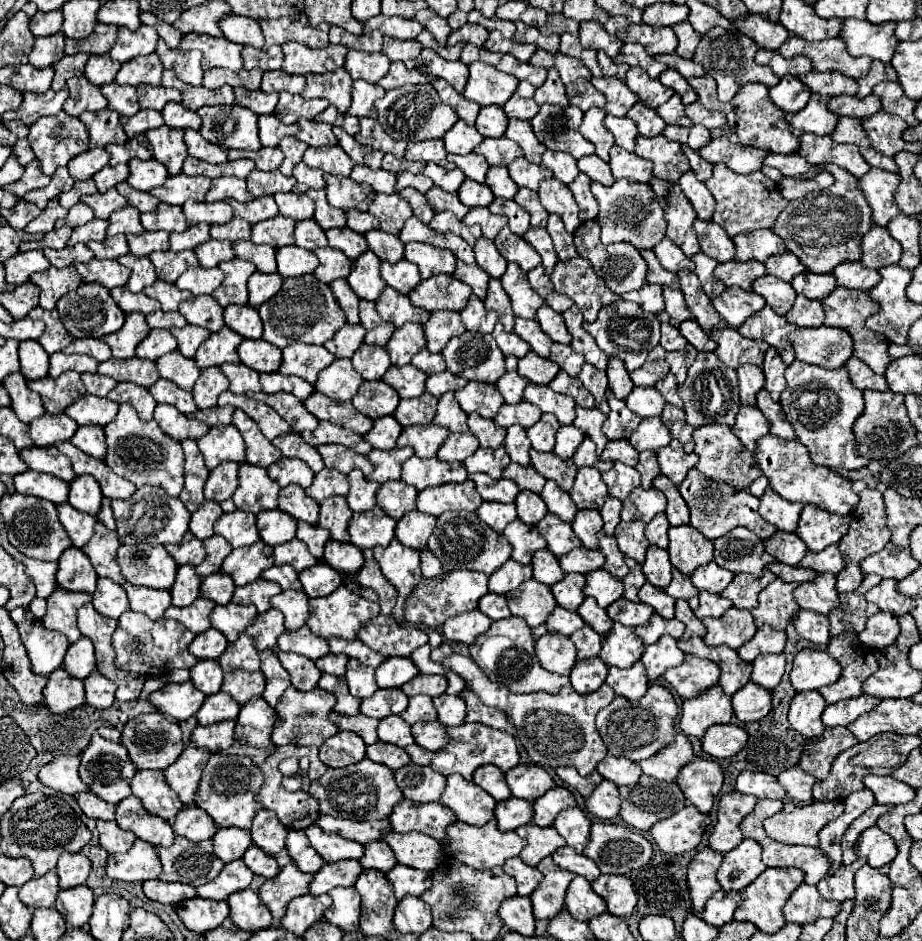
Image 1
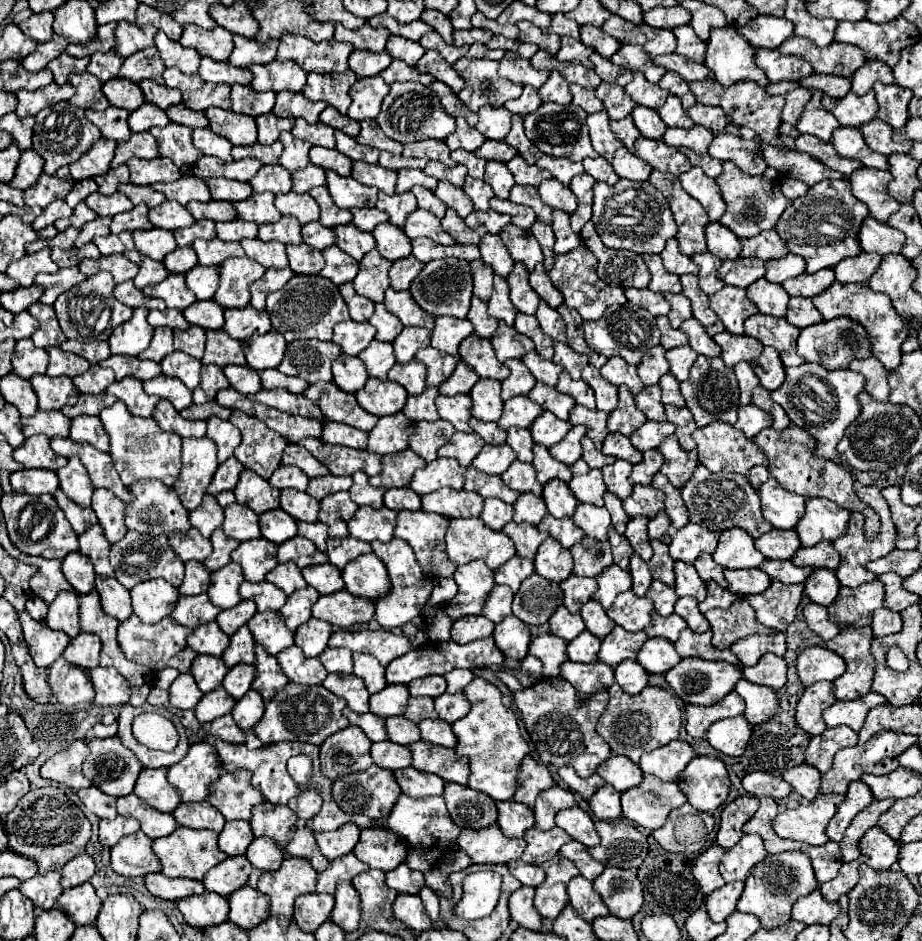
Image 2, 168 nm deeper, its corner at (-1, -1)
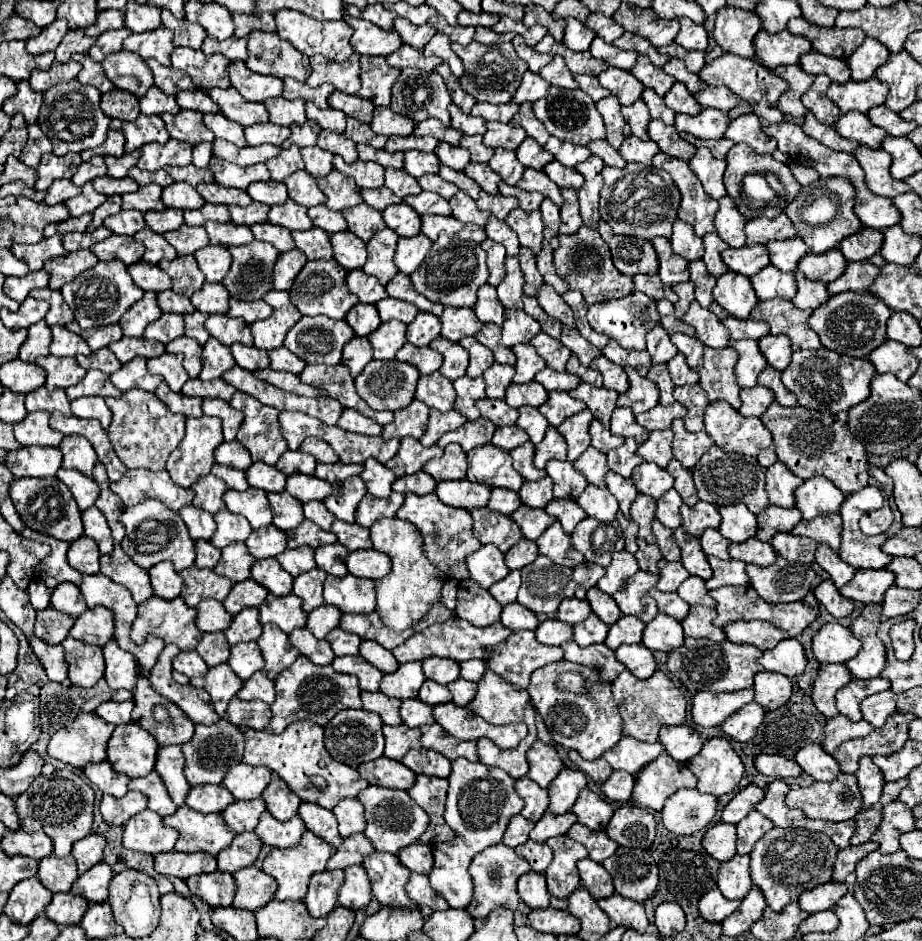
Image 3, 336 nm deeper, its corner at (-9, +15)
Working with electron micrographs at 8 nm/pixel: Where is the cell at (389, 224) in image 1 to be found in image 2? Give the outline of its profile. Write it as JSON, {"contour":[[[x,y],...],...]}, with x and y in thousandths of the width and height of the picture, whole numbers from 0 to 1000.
{"contour":[[[411,204],[411,213],[409,213],[407,219],[422,227],[422,236],[424,238],[437,242],[441,227],[452,221],[452,213],[450,213],[450,208],[446,204],[426,206],[426,208],[420,208],[420,206]]]}

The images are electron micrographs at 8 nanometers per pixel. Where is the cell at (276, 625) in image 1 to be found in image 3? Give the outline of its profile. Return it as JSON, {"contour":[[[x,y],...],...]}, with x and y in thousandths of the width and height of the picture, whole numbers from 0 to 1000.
{"contour":[[[290,631],[287,642],[281,644],[281,659],[285,663],[294,661],[303,665],[309,674],[313,674],[331,665],[333,652],[326,648],[326,635],[322,635],[320,631],[311,631],[311,633]]]}

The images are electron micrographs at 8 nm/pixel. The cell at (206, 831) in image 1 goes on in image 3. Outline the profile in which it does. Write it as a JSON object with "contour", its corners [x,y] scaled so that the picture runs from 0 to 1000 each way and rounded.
{"contour":[[[220,833],[209,835],[203,844],[201,854],[214,863],[242,863],[248,854],[253,854],[251,842],[242,833]]]}

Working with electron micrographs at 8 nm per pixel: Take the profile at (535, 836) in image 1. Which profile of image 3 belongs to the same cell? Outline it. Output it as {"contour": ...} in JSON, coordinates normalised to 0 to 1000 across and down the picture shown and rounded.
{"contour":[[[591,863],[587,867],[587,871],[580,876],[580,880],[576,882],[574,891],[580,893],[580,895],[591,895],[600,888],[611,888],[615,886],[615,882],[626,874],[626,867],[621,863],[615,863],[615,865],[608,865],[608,867],[602,867],[598,863]]]}

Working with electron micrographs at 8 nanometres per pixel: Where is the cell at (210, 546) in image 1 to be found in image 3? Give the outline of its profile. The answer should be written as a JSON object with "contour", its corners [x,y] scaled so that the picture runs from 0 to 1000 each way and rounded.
{"contour":[[[246,540],[233,546],[233,555],[235,555],[235,563],[229,572],[229,578],[235,580],[238,584],[242,584],[246,578],[253,576],[266,576],[268,570],[274,565],[272,557],[264,548],[253,546]]]}

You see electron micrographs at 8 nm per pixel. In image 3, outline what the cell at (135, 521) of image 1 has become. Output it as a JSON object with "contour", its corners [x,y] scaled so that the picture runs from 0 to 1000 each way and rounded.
{"contour":[[[138,499],[129,512],[120,512],[120,521],[133,531],[136,538],[153,536],[162,529],[175,531],[185,542],[194,544],[209,536],[209,521],[192,516],[183,502],[162,502],[162,499]]]}

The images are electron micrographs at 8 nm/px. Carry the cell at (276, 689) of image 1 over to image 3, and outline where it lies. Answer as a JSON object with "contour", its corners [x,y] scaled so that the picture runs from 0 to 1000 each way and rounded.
{"contour":[[[285,663],[285,674],[281,676],[279,684],[287,699],[287,714],[294,723],[298,723],[307,712],[311,712],[324,697],[322,691],[313,684],[311,674],[296,663]]]}

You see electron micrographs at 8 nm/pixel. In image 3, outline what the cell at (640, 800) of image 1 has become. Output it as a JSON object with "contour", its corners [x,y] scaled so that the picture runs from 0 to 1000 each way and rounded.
{"contour":[[[717,801],[691,823],[684,850],[695,859],[717,863],[726,846],[730,846],[736,837],[754,837],[754,833],[756,827],[747,820],[745,812]]]}

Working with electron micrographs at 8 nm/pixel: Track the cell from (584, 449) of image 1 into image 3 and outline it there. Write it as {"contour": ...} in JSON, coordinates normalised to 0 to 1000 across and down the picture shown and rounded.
{"contour":[[[650,446],[641,448],[639,461],[641,461],[641,474],[652,478],[652,480],[661,480],[661,478],[665,478],[665,476],[669,476],[669,474],[674,474],[678,470],[674,463],[667,463],[661,457],[656,457]]]}

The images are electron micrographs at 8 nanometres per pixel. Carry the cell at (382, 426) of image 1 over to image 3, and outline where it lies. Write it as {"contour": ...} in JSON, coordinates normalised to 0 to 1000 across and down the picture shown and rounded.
{"contour":[[[448,425],[441,434],[435,434],[428,438],[428,446],[420,453],[415,453],[415,465],[437,465],[437,463],[448,463],[457,465],[461,455],[463,455],[463,440],[465,434],[457,425]]]}

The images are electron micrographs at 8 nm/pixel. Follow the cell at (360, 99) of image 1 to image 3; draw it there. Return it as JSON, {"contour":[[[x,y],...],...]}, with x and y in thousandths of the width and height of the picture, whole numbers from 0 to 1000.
{"contour":[[[392,60],[392,96],[387,102],[402,106],[407,113],[422,113],[424,91],[433,74],[422,70],[415,60]]]}

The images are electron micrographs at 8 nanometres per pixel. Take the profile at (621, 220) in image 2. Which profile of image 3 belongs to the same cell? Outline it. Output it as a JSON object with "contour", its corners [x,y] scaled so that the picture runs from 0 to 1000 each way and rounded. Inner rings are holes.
{"contour":[[[684,172],[678,179],[656,176],[652,185],[656,196],[652,200],[650,227],[667,249],[693,251],[700,255],[708,255],[710,251],[728,253],[728,242],[739,219],[739,206],[732,193],[719,181]],[[697,187],[704,187],[704,193]]]}

